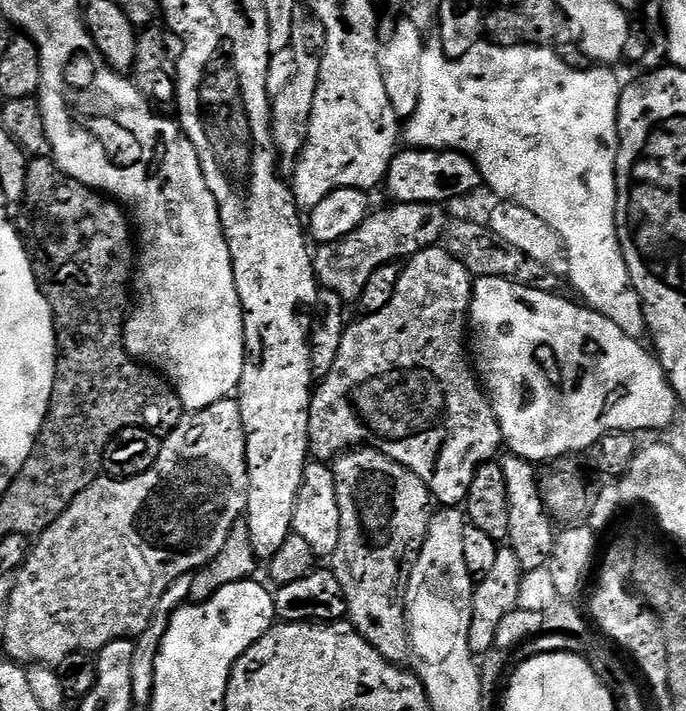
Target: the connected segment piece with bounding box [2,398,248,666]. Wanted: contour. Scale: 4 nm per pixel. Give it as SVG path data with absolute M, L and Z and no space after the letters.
M235 399L219 400L210 406L206 406L197 412L188 412L176 425L174 431L163 437L160 446L158 462L150 470L142 474L132 476L128 480L119 478L101 478L86 486L74 502L70 502L67 510L50 525L45 532L35 537L24 565L15 573L16 585L10 594L10 606L6 614L6 634L2 638L4 644L3 655L7 659L16 661L17 664L31 666L33 664L46 664L55 666L75 652L99 653L110 642L135 638L150 626L150 618L154 618L154 610L158 606L158 598L166 594L170 582L174 582L183 576L192 576L203 564L208 564L222 550L226 543L226 534L238 522L248 510L248 463L246 462L246 438L242 426L242 410Z

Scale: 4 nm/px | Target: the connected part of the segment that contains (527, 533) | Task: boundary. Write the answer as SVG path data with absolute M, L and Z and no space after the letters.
M508 454L505 457L505 460L499 461L499 466L502 474L506 474L506 494L510 502L510 530L506 541L507 547L512 548L514 554L518 554L518 562L525 572L546 568L551 561L553 550L556 549L558 532L542 502L537 465L520 456Z

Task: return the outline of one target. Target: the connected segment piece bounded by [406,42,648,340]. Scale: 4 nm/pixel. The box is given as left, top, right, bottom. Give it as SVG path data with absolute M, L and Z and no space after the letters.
M481 42L466 53L465 56L449 58L440 54L437 60L434 58L427 61L424 85L421 88L421 98L418 110L407 121L406 140L413 148L435 148L449 152L461 152L466 154L476 163L480 171L480 178L485 189L496 195L495 199L500 202L517 204L530 214L538 214L546 226L550 226L562 238L564 248L568 251L567 279L572 279L574 287L580 291L579 299L593 312L602 314L623 330L630 338L640 340L645 335L648 323L644 317L644 303L634 290L632 279L626 266L626 258L622 254L620 240L616 236L616 151L618 150L618 106L620 105L620 94L622 83L615 76L613 69L608 66L593 66L580 72L572 68L560 56L559 51L548 46L537 46L534 44L515 44L514 46L502 46L491 42Z

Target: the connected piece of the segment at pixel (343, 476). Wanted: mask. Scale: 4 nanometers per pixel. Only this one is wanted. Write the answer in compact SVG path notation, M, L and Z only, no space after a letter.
M361 446L353 448L344 453L343 456L336 457L331 465L334 474L334 486L338 494L338 514L340 515L340 537L338 538L338 546L330 557L331 571L335 572L338 582L344 591L344 597L348 603L347 619L352 627L358 629L364 637L370 642L370 646L374 646L374 650L378 650L378 654L382 654L382 658L386 658L392 664L401 666L407 665L413 659L412 637L408 631L408 618L406 615L406 597L408 594L408 579L412 573L412 567L416 564L418 554L424 545L424 539L428 537L428 527L434 515L434 497L429 492L428 487L422 482L422 478L418 478L410 470L406 470L398 462L394 462L390 458L386 458L386 454L382 454L378 448L369 448Z

